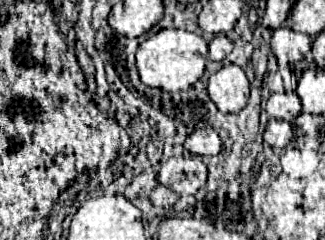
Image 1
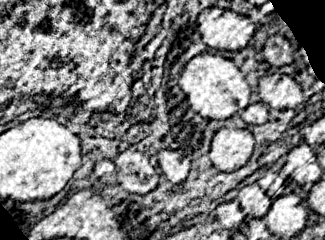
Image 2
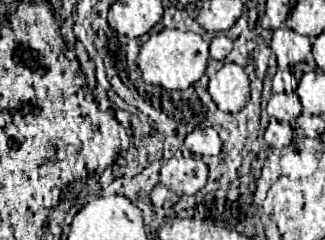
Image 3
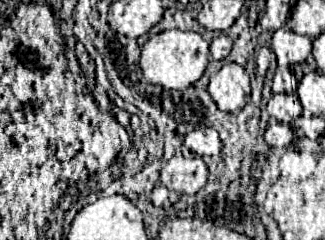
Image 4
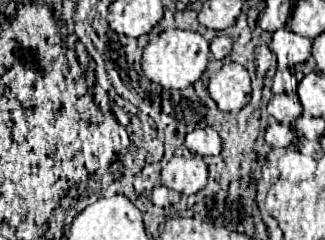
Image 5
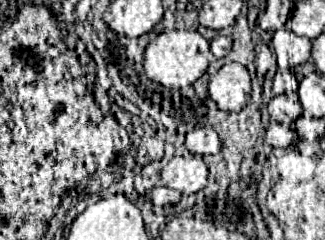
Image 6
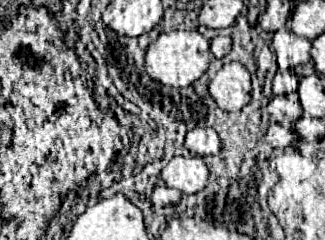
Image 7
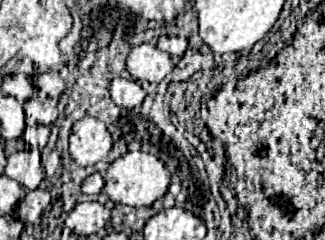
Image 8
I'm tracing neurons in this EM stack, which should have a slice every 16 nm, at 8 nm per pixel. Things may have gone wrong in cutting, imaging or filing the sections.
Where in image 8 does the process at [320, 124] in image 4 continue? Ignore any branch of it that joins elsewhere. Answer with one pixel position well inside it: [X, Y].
[16, 85]

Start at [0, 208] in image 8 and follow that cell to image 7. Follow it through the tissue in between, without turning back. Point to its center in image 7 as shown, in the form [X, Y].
[312, 18]

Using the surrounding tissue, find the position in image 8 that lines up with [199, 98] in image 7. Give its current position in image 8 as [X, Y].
[123, 136]

